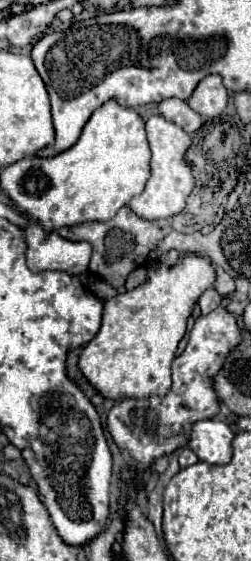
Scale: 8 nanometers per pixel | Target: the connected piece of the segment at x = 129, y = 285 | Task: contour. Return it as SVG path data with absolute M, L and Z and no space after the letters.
M138 267L138 269L134 269L130 275L128 275L128 279L126 279L126 289L134 289L134 287L138 287L138 283L144 283L146 281L146 269L144 267Z

